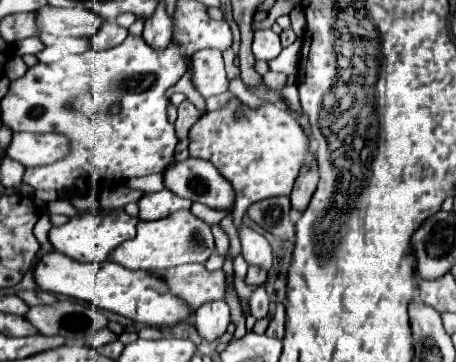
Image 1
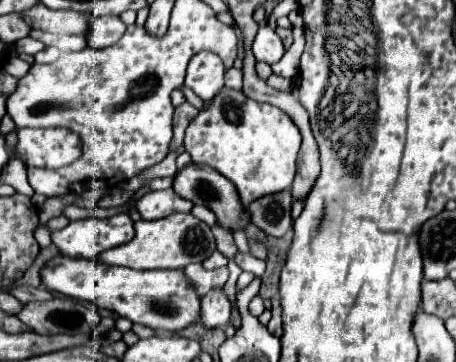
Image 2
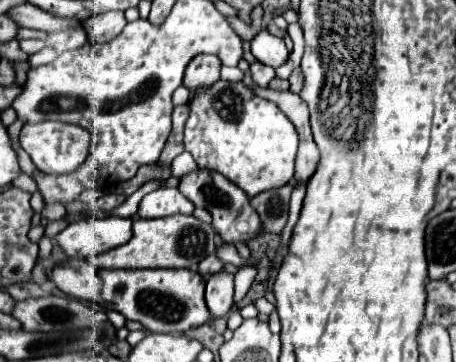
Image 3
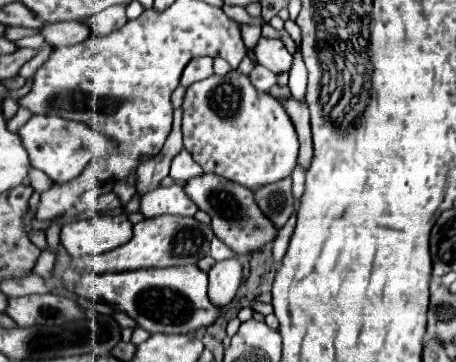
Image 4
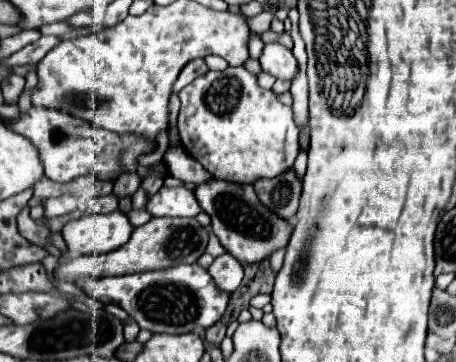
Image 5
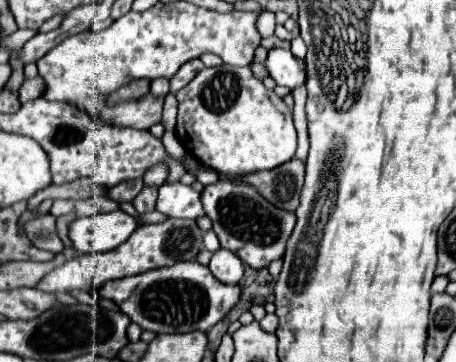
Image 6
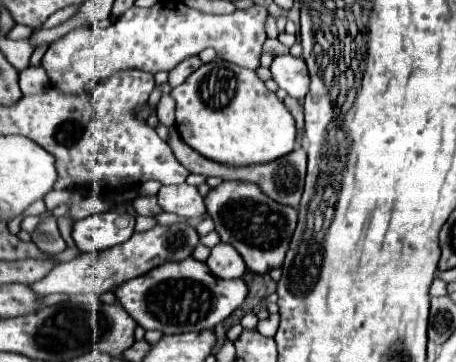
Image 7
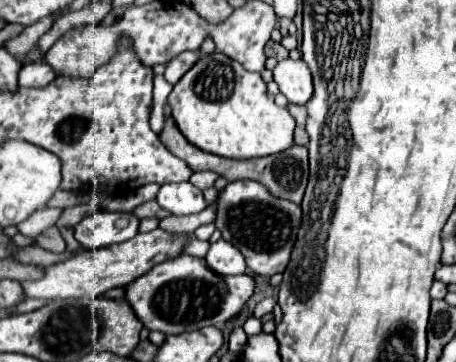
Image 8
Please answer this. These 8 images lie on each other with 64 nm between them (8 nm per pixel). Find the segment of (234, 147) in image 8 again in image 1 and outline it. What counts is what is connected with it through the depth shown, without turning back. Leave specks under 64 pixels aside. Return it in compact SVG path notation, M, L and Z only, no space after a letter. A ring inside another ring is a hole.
M230 100L224 108L202 116L190 128L188 150L190 156L212 162L232 184L236 192L232 216L237 230L250 204L274 196L290 196L300 168L316 162L310 150L310 138L288 110L276 108L274 104L250 110L240 100Z

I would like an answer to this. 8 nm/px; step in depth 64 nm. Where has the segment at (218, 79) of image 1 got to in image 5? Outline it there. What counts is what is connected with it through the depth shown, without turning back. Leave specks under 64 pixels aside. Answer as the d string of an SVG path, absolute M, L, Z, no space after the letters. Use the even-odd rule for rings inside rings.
M196 58L196 60L188 62L188 64L182 68L182 72L180 72L180 76L178 76L176 84L174 84L174 92L180 92L184 86L188 86L192 80L196 80L198 76L202 76L202 74L206 74L206 72L208 72L208 66L206 66L204 58Z

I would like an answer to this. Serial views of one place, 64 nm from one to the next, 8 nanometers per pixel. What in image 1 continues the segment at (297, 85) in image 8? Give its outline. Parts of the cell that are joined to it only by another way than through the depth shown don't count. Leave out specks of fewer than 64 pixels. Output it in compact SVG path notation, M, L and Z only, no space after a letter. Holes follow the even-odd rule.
M256 30L254 40L252 40L252 52L256 60L272 60L280 54L280 38L272 30Z

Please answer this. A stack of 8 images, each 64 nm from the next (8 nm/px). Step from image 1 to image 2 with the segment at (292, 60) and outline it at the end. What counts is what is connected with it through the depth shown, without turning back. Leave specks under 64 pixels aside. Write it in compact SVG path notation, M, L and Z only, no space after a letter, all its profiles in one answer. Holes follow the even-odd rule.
M294 28L294 42L284 52L284 56L278 62L272 64L272 72L278 74L278 76L294 78L298 74L298 64L300 64L302 50L304 50L304 32L302 32L302 28Z

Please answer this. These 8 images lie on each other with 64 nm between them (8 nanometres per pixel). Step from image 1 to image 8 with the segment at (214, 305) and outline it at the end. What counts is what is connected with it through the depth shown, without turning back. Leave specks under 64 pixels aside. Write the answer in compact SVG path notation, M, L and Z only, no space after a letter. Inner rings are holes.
M218 240L216 244L210 246L206 254L206 262L220 276L238 276L246 272L244 256L240 254L238 248L234 248L226 240Z

